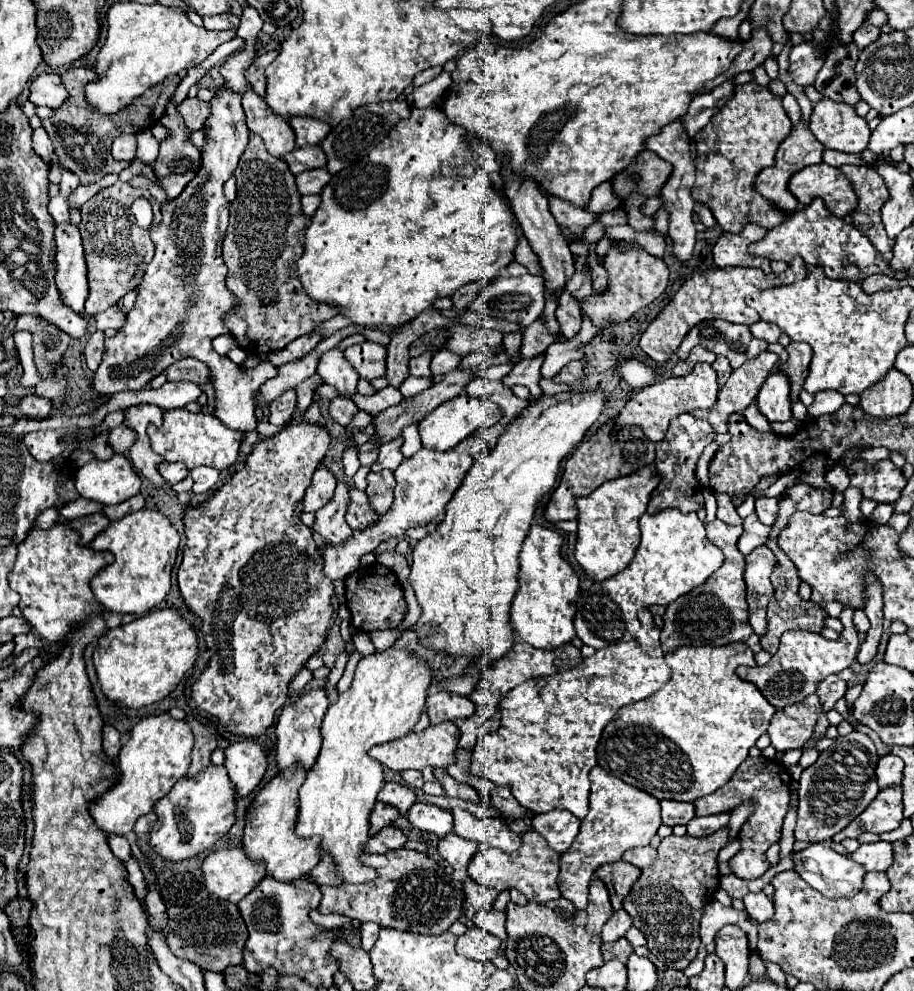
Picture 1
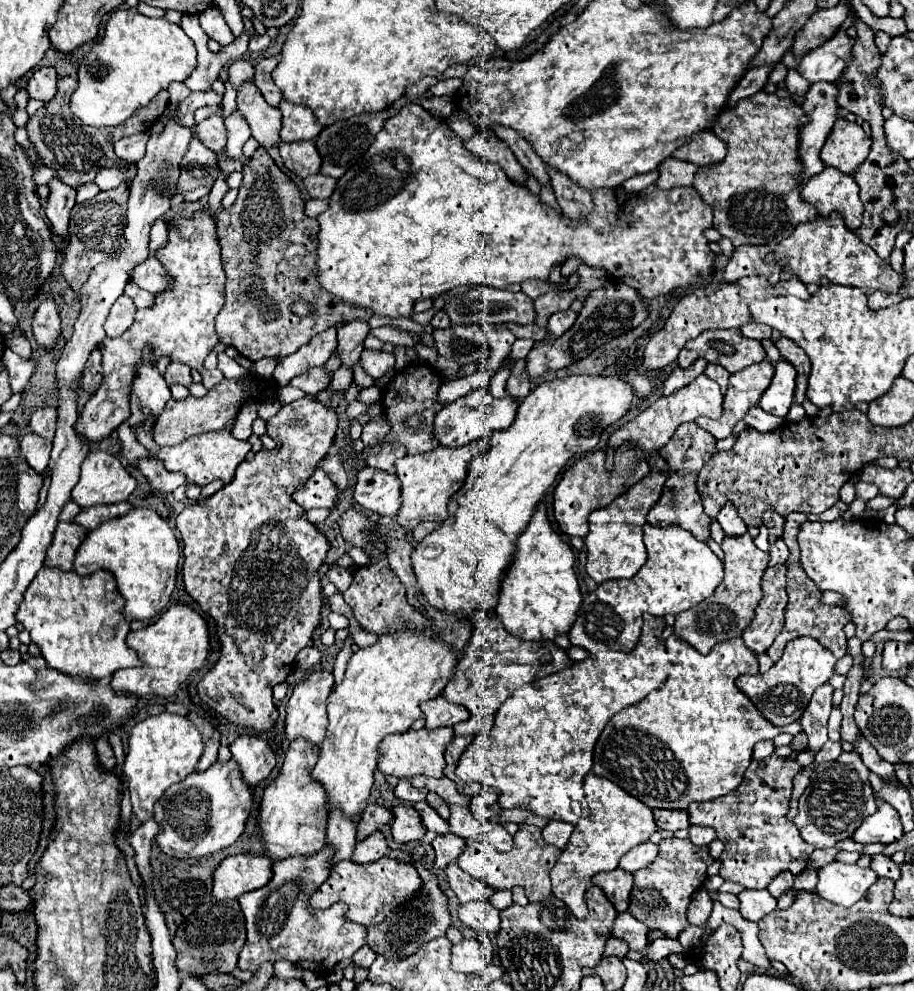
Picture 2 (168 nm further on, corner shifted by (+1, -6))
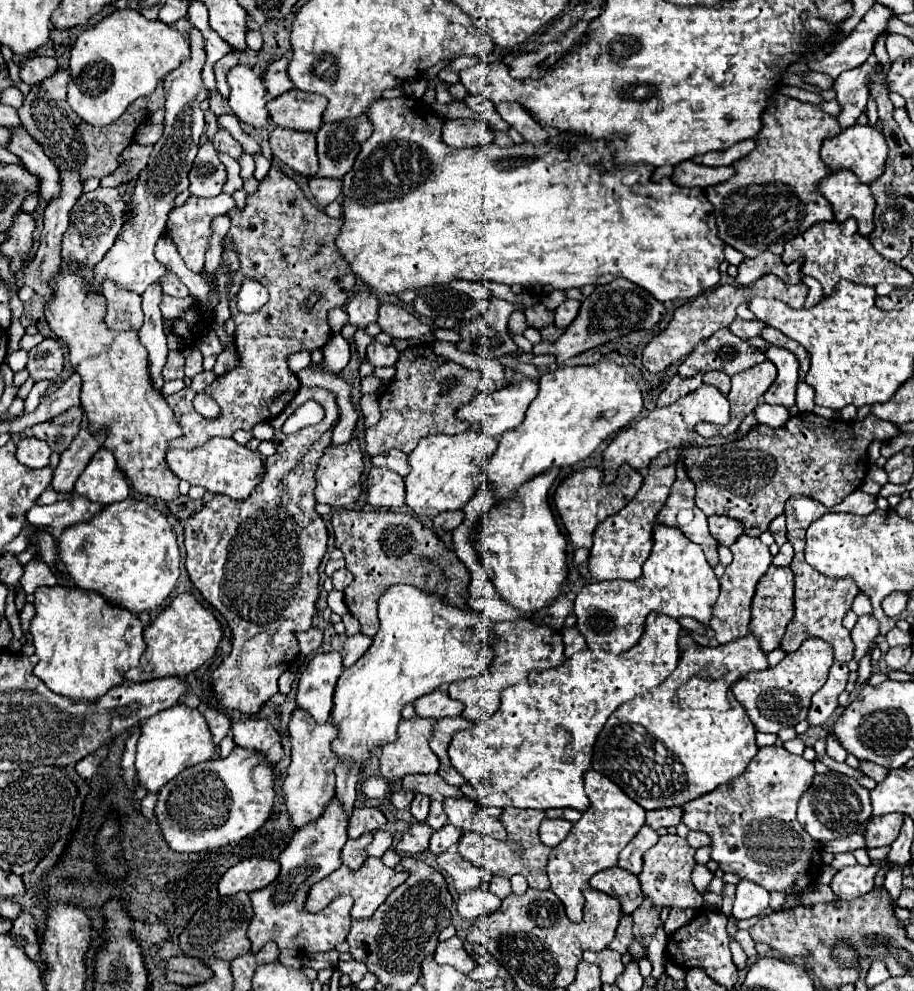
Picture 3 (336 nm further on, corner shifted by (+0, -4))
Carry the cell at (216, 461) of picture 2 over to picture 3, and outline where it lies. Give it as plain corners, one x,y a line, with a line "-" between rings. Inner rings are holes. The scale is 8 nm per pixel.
211,438
193,450
171,448
167,452
167,464
181,480
187,480
191,486
203,486
211,494
227,494
235,500
249,496
257,486
255,482
259,482
259,474
263,472
261,454
237,444
233,438

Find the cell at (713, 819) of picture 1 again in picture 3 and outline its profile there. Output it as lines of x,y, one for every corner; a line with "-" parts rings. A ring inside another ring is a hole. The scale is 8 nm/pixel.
689,832
687,842
689,842
689,846
693,846
693,848
701,848
701,846
711,844
711,838
709,838
709,834
705,834
705,832

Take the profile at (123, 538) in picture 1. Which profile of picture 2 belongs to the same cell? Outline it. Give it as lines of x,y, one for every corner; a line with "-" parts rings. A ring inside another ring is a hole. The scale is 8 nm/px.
132,508
120,518
112,518
98,528
90,530
86,540
76,550
74,570
110,570
116,578
118,592
126,600
124,616
128,620
152,620
158,616
166,606
176,588
176,572
178,572
178,552
180,544
172,532
172,528
150,508

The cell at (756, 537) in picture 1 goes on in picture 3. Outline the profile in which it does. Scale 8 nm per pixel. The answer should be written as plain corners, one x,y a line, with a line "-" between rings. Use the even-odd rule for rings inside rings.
785,542
779,550
779,554
773,558
773,564
775,566
789,566
791,560
793,560
793,548
791,548
789,542

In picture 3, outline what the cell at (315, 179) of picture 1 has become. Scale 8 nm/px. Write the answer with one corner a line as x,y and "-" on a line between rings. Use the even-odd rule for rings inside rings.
313,176
313,178
309,180
309,188
311,188
311,194
315,196
317,204
323,208
323,206
331,204
331,202
341,194
341,180
317,178
317,176

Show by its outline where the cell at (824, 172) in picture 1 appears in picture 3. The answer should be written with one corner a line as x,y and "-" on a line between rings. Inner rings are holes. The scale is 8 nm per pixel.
835,170
821,180
819,190
825,200
833,206
837,222
855,218
859,232
863,236
871,234
875,200
867,184
859,182
859,178
849,170

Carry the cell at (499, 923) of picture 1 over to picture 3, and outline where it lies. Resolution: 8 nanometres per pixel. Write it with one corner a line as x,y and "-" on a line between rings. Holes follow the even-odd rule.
483,886
481,890
467,890
465,894
459,894
459,900
457,900
459,916
471,922
475,922
483,914
497,912
499,906
501,906
501,900
495,894
491,894
487,886

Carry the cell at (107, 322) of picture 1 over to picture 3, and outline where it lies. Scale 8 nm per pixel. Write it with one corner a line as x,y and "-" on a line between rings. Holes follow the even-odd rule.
105,282
103,296
107,298
105,324
109,328
113,330
139,330
141,328
143,314
141,314
139,294
117,290
115,286
109,286
109,282

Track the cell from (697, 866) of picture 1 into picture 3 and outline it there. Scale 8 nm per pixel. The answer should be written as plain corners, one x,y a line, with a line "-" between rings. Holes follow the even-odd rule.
665,834
659,838
659,842
645,852
643,858
643,870
637,876
641,882
641,890
647,898
653,900
655,908
663,910
663,908
701,908
703,906
703,896
695,890
695,886
691,884
691,872
695,868
695,848
691,848
687,844
685,838
679,838
677,834

